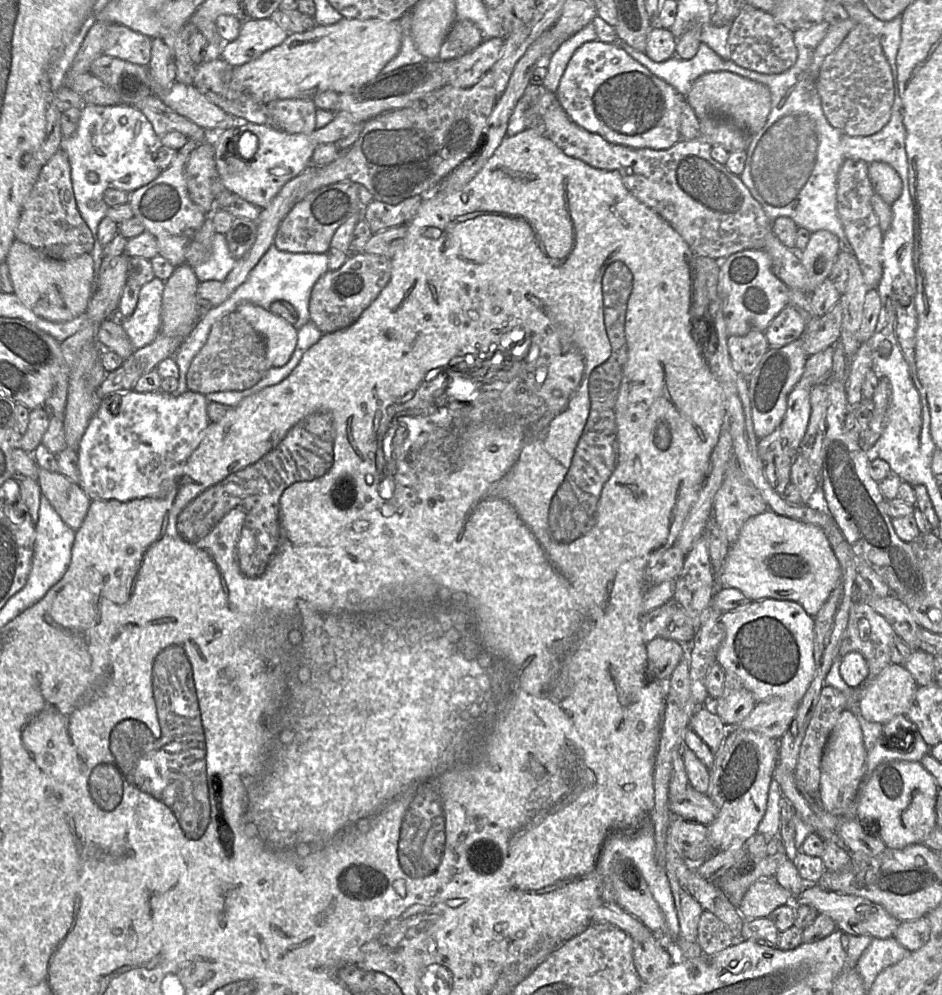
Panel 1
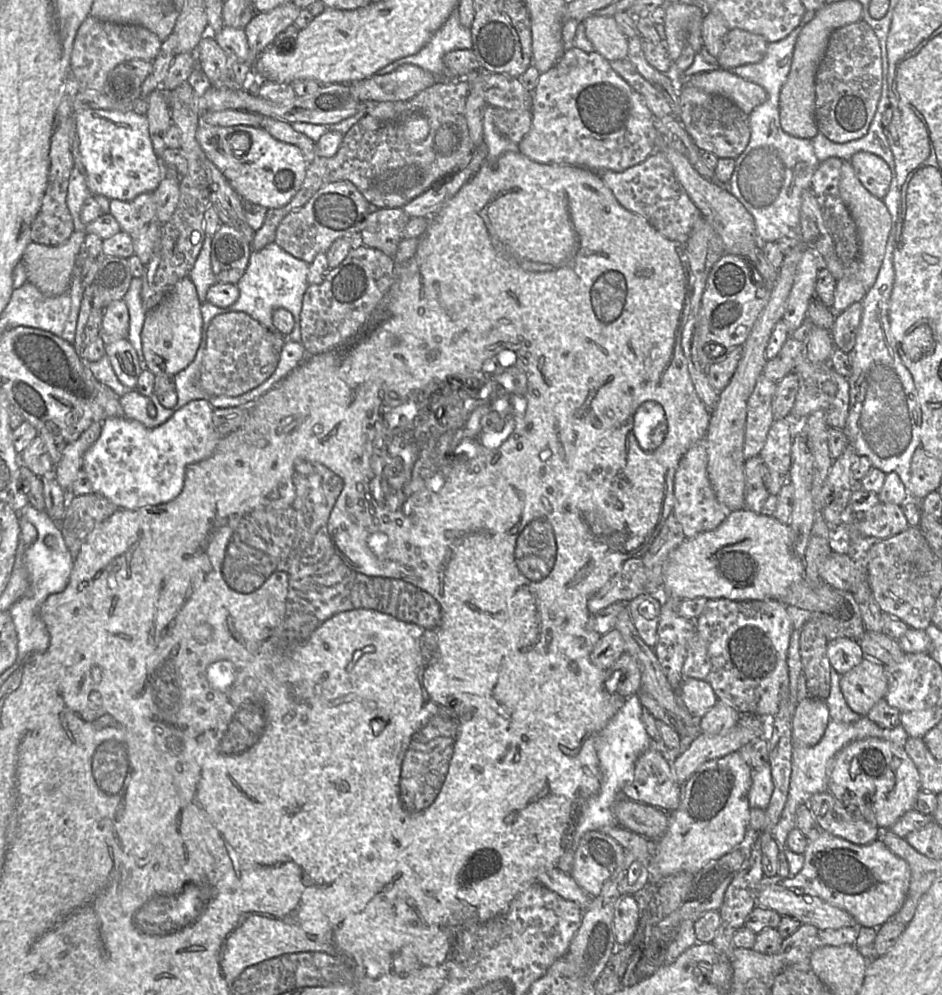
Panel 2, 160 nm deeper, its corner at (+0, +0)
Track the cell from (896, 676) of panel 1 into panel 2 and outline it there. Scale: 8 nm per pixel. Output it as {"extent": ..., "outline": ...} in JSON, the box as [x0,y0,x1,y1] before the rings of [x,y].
{"extent":[840,657,887,716],"outline":[[[866,657],[840,678],[847,705],[860,716],[867,716],[878,701],[885,699],[887,688],[884,665]]]}

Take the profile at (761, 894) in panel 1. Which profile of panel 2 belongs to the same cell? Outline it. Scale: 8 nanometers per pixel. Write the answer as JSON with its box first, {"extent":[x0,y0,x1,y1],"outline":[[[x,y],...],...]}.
{"extent":[776,829,911,928],"outline":[[[821,829],[815,840],[808,840],[804,864],[798,874],[776,883],[781,887],[813,894],[828,904],[848,912],[857,926],[879,928],[902,907],[911,873],[906,861],[892,853],[879,839],[858,845]]]}

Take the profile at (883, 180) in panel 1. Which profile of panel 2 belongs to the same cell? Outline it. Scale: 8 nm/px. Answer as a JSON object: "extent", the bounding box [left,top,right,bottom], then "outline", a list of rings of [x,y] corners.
{"extent":[849,151,892,200],"outline":[[[865,151],[855,153],[849,161],[861,184],[882,200],[889,191],[892,179],[887,163],[879,156]]]}

